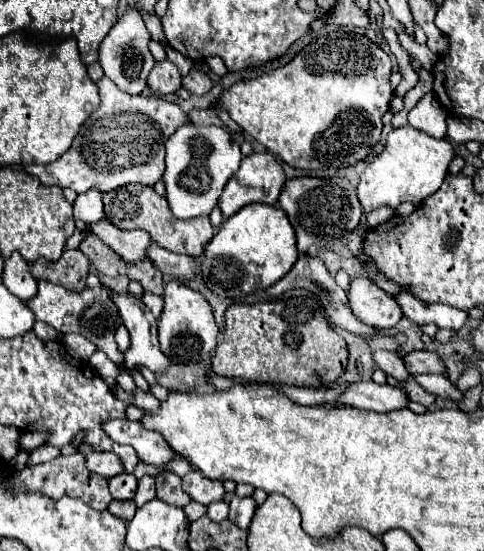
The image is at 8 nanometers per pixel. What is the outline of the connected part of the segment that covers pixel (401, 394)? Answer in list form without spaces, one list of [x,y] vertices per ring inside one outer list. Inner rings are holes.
[[[355,382],[349,390],[335,400],[335,406],[357,406],[375,412],[391,412],[397,408],[405,408],[409,396],[405,388],[389,386],[389,384],[375,384],[375,382]]]

